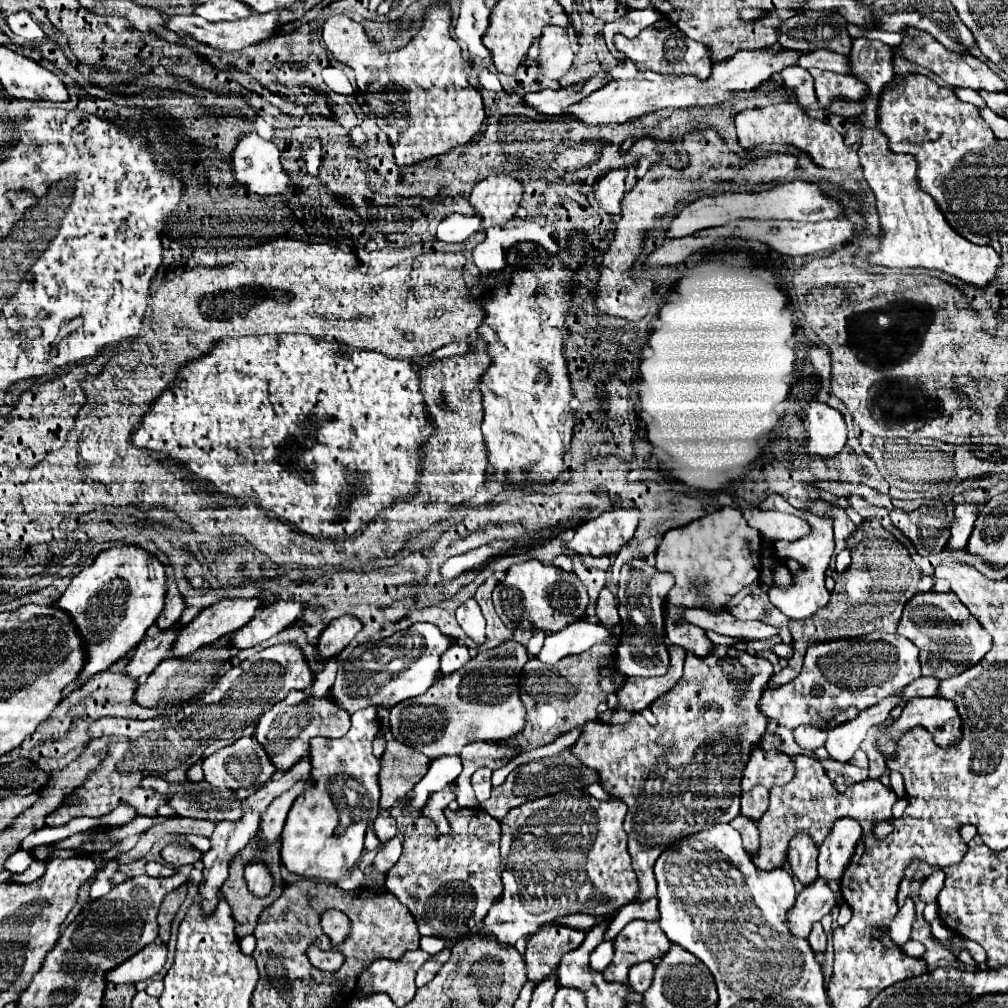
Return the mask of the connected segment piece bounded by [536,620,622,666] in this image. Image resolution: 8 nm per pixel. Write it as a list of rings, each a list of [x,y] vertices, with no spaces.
[[[580,620],[576,624],[566,626],[560,632],[548,634],[542,650],[536,654],[538,660],[542,660],[548,666],[554,666],[558,660],[570,656],[570,654],[580,654],[586,652],[590,646],[608,642],[616,644],[620,640],[620,626],[604,628],[602,624],[592,624],[588,620]]]

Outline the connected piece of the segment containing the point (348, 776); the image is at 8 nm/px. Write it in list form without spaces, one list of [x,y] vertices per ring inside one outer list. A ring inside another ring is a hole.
[[[370,706],[366,710],[358,710],[356,714],[350,716],[350,720],[352,720],[352,726],[350,726],[348,734],[344,734],[342,738],[330,740],[330,738],[316,736],[310,742],[308,758],[310,758],[310,764],[312,764],[310,778],[314,780],[314,784],[310,788],[304,788],[304,792],[294,800],[294,804],[288,812],[286,824],[284,824],[282,850],[280,850],[282,864],[292,874],[298,874],[302,878],[320,878],[320,880],[328,880],[328,882],[338,882],[342,876],[346,876],[364,850],[366,828],[378,816],[380,760],[372,754],[372,742],[374,742],[376,732],[380,730],[376,708]],[[352,792],[356,794],[354,796],[356,802],[354,800],[350,802]]]

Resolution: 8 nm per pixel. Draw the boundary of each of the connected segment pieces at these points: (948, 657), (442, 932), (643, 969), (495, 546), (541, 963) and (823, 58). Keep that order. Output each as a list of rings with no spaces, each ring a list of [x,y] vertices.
[[[926,592],[914,596],[906,606],[898,624],[898,634],[906,636],[920,648],[922,676],[934,676],[938,680],[962,674],[982,660],[990,650],[990,634],[978,624],[970,610],[958,600],[954,592]]]
[[[446,810],[446,820],[450,824],[448,834],[440,834],[436,824],[426,818],[418,816],[408,824],[404,832],[402,856],[398,864],[390,870],[386,878],[386,890],[394,894],[414,916],[418,924],[418,932],[422,936],[442,936],[456,940],[468,934],[476,924],[480,924],[492,906],[494,898],[502,894],[502,860],[500,860],[500,822],[494,820],[490,814],[476,814],[474,810]]]
[[[642,962],[642,964],[636,964],[636,966],[630,968],[629,979],[633,980],[637,993],[644,993],[646,988],[650,988],[652,972],[654,972],[654,964],[652,962]]]
[[[498,540],[498,542],[490,542],[486,546],[480,546],[476,550],[470,550],[466,554],[462,554],[462,556],[454,556],[454,558],[444,562],[442,576],[444,578],[454,578],[454,576],[458,576],[458,574],[462,574],[462,572],[466,572],[466,570],[470,570],[470,568],[494,558],[498,552],[502,552],[508,546],[512,546],[512,542]]]
[[[542,926],[534,936],[530,936],[526,946],[524,962],[528,980],[534,980],[534,984],[546,980],[546,976],[558,968],[562,956],[584,942],[584,936],[584,932],[566,926]]]
[[[804,50],[802,52],[802,60],[798,60],[798,64],[802,68],[822,68],[822,70],[834,70],[834,72],[842,72],[848,74],[848,58],[834,54],[830,50]]]

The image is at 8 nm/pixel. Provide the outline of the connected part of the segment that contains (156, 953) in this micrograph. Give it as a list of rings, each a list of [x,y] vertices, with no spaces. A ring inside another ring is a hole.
[[[150,944],[142,952],[134,954],[124,964],[116,966],[112,972],[106,974],[106,980],[118,984],[138,984],[156,976],[166,964],[168,948],[164,944]]]

